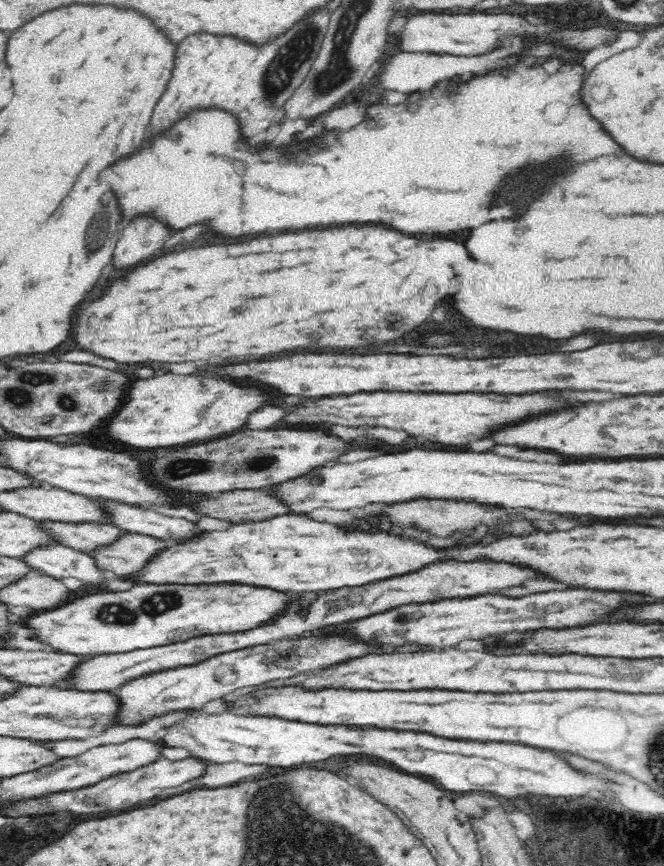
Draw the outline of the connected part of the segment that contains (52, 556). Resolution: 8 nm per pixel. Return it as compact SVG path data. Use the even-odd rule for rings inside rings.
M48 542L33 546L18 559L30 571L54 578L73 576L94 586L102 580L101 574L97 573L97 568L86 552L68 548L60 543Z

